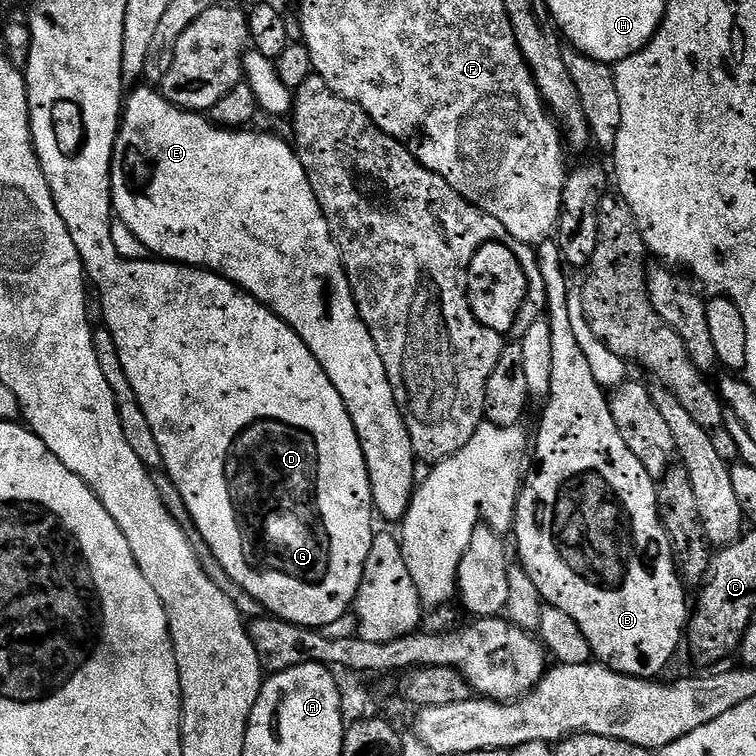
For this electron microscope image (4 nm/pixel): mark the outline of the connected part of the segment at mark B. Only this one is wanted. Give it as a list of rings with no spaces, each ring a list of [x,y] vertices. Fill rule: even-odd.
[[[549,238],[539,245],[538,259],[540,261],[539,283],[544,284],[544,296],[548,299],[548,313],[546,319],[550,326],[551,342],[554,346],[554,359],[550,370],[550,394],[543,405],[544,413],[540,416],[540,429],[534,432],[534,460],[536,456],[536,469],[527,473],[520,489],[520,499],[516,501],[516,518],[514,521],[514,537],[516,536],[516,552],[520,555],[519,567],[530,574],[530,582],[538,586],[538,594],[541,601],[549,608],[562,610],[562,614],[570,614],[574,622],[586,634],[586,642],[590,642],[592,655],[599,663],[615,672],[621,672],[624,676],[636,676],[639,680],[659,677],[659,672],[672,660],[676,647],[681,647],[686,636],[686,629],[690,619],[690,596],[686,591],[686,585],[676,570],[676,555],[672,552],[672,543],[666,534],[666,530],[660,521],[658,510],[658,498],[656,490],[657,481],[650,474],[646,474],[646,466],[634,458],[630,446],[618,434],[618,426],[612,417],[612,411],[608,405],[609,397],[605,389],[594,378],[594,370],[590,370],[590,362],[586,354],[582,354],[582,346],[578,346],[578,338],[574,338],[574,322],[572,321],[572,306],[570,303],[570,287],[568,288],[568,276],[564,256],[560,253],[560,245],[555,239]]]

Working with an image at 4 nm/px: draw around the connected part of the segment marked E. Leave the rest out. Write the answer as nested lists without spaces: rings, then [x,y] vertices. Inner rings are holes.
[[[143,87],[136,88],[133,92],[131,89],[122,109],[120,132],[116,136],[116,145],[112,155],[112,206],[115,215],[123,224],[130,226],[130,230],[134,230],[134,234],[138,234],[138,238],[148,247],[149,253],[153,257],[186,264],[193,268],[207,268],[210,272],[225,276],[231,284],[236,284],[243,292],[248,292],[259,304],[266,305],[279,320],[285,320],[294,329],[298,338],[302,338],[302,342],[306,342],[306,346],[310,346],[310,354],[314,354],[314,358],[318,358],[318,362],[322,366],[322,370],[326,370],[330,382],[334,382],[334,390],[338,390],[338,394],[342,394],[342,402],[354,422],[354,430],[358,434],[362,446],[375,515],[379,519],[381,516],[384,520],[403,521],[404,516],[408,513],[408,507],[412,505],[412,493],[418,487],[418,476],[416,480],[418,461],[412,449],[410,434],[406,430],[406,422],[402,418],[400,407],[394,398],[394,390],[390,386],[386,366],[382,366],[378,346],[374,346],[374,338],[360,316],[352,287],[348,281],[348,271],[344,269],[340,251],[334,242],[330,226],[326,222],[322,206],[318,206],[318,198],[310,186],[308,172],[302,166],[295,147],[289,141],[288,145],[286,141],[279,140],[278,137],[271,136],[268,132],[219,128],[217,124],[212,123],[207,115],[188,112],[185,108],[174,106],[164,97],[163,92],[155,87]]]

